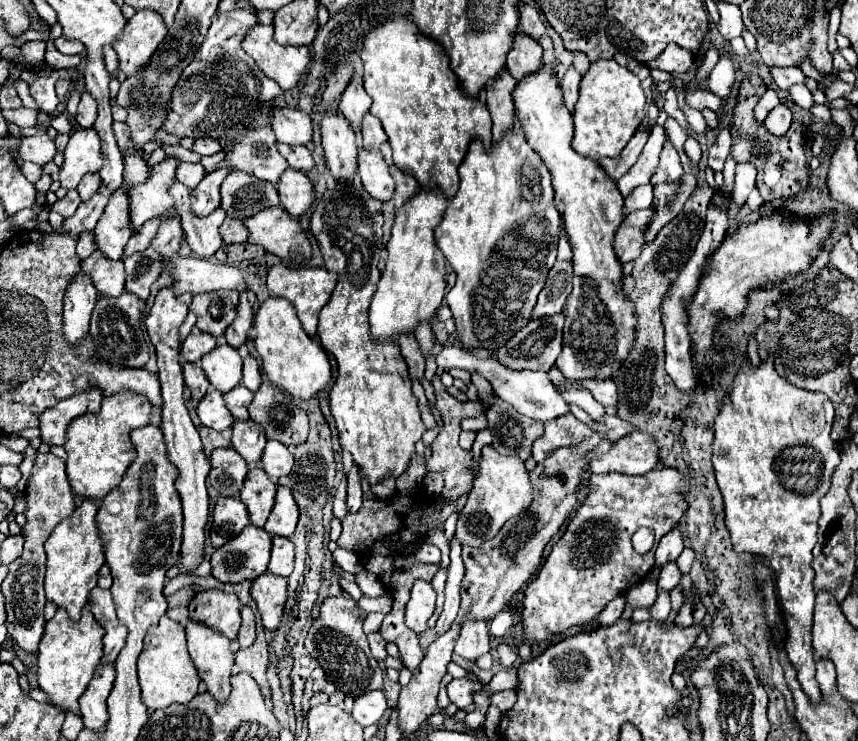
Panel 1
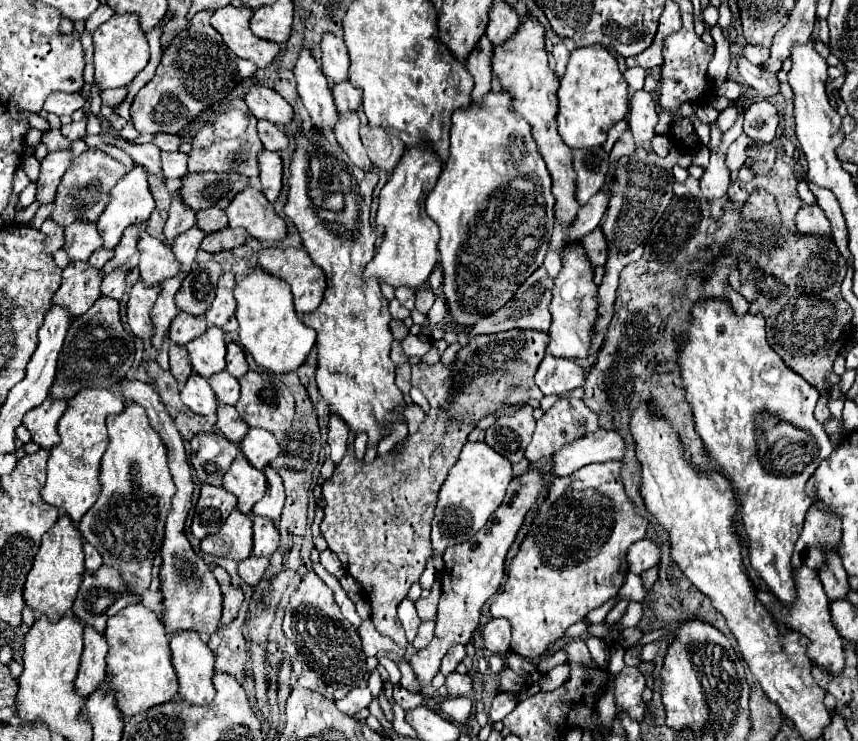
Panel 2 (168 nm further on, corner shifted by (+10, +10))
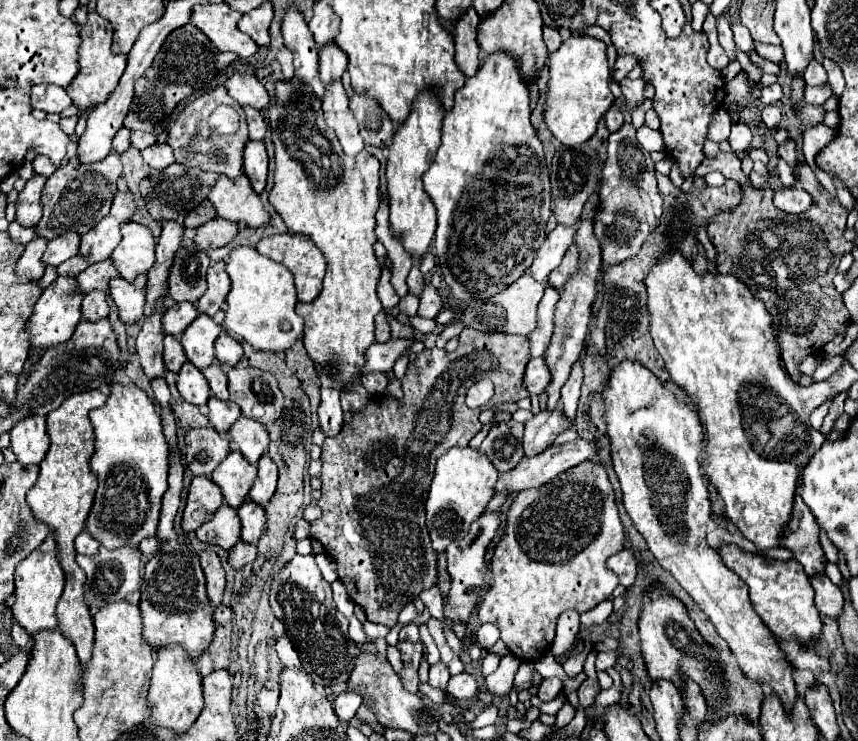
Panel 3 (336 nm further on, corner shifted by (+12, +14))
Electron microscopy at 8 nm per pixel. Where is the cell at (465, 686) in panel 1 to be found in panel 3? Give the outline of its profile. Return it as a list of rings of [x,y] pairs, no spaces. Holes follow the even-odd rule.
[[[462,672],[462,674],[456,674],[456,676],[450,678],[446,690],[454,698],[472,698],[476,694],[478,686],[476,686],[476,680],[474,680],[472,674]]]

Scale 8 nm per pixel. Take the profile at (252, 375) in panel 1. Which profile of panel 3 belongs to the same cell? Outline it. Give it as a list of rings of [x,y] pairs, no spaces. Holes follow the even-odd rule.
[[[222,330],[222,334],[216,340],[216,358],[218,362],[222,362],[222,366],[238,366],[244,362],[242,344],[236,338],[232,338],[226,330]]]

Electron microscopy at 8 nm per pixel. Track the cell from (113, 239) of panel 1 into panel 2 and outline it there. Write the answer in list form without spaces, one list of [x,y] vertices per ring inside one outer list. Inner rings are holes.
[[[72,222],[72,226],[64,228],[64,250],[68,260],[88,260],[90,254],[100,248],[100,234],[96,224],[90,222]]]

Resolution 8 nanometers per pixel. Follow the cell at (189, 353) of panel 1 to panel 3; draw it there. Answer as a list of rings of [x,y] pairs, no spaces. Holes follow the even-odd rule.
[[[180,302],[180,304],[174,304],[166,310],[166,316],[164,316],[164,332],[166,334],[172,334],[176,338],[182,336],[182,332],[198,318],[198,310],[194,304],[190,302]]]

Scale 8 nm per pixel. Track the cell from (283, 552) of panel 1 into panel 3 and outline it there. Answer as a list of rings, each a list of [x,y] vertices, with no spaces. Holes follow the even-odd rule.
[[[248,500],[240,506],[238,516],[242,518],[242,540],[250,542],[250,544],[258,544],[258,540],[266,532],[264,510],[258,504],[254,504],[252,500]]]

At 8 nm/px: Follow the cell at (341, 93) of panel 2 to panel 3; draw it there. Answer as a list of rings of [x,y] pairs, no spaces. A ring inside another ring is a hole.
[[[336,44],[320,50],[320,80],[324,86],[342,80],[346,70],[348,70],[348,58],[342,50],[338,50]]]

